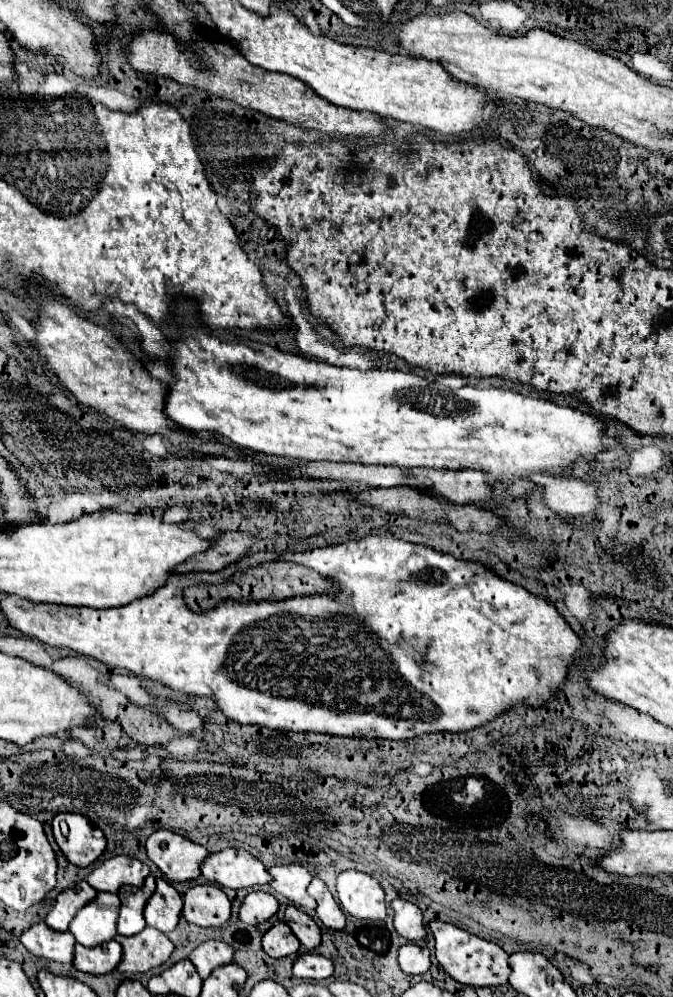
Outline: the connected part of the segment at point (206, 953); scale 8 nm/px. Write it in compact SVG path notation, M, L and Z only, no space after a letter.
M205 941L189 955L201 979L207 979L213 969L233 961L233 949L223 941Z

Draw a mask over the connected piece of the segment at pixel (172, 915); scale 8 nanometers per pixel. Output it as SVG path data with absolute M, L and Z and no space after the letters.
M157 879L157 889L145 905L145 921L161 933L171 933L179 923L181 907L183 899L177 889L169 881Z

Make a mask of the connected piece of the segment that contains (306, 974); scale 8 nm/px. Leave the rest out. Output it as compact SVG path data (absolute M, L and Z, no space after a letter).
M305 953L293 963L293 975L299 979L327 979L333 975L333 963L323 955Z

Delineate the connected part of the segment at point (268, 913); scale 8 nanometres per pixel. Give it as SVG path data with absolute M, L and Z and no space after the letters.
M253 891L249 893L239 909L239 919L247 925L259 925L265 923L269 917L273 917L279 909L277 899L267 891Z

